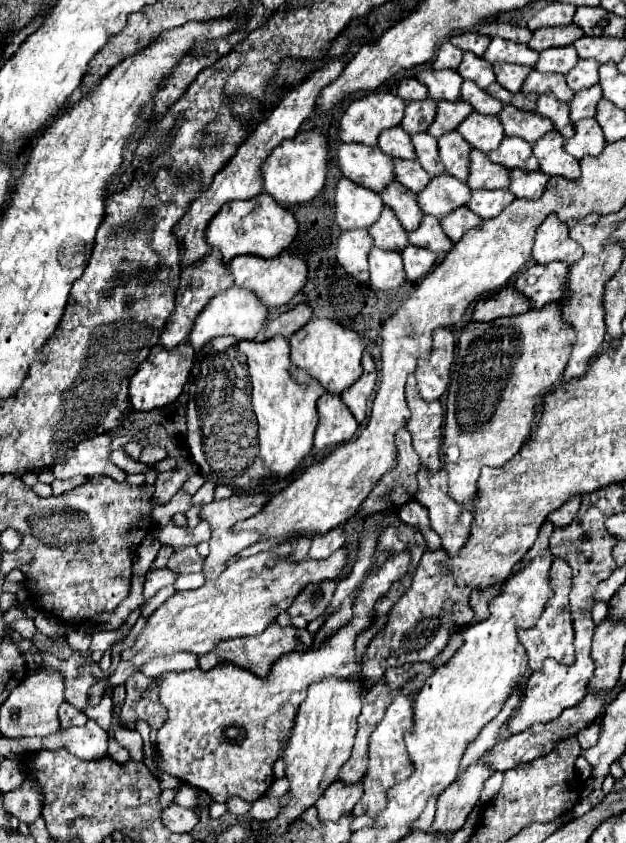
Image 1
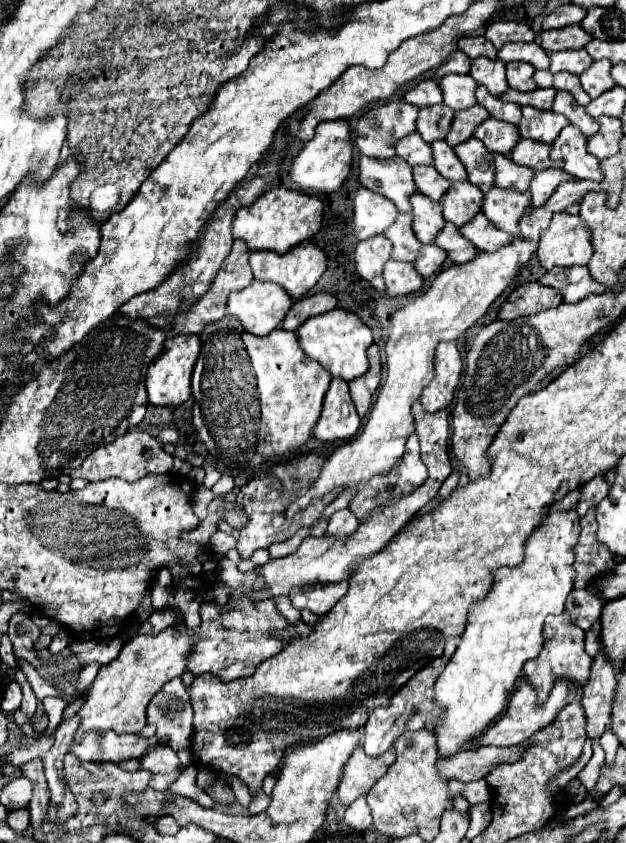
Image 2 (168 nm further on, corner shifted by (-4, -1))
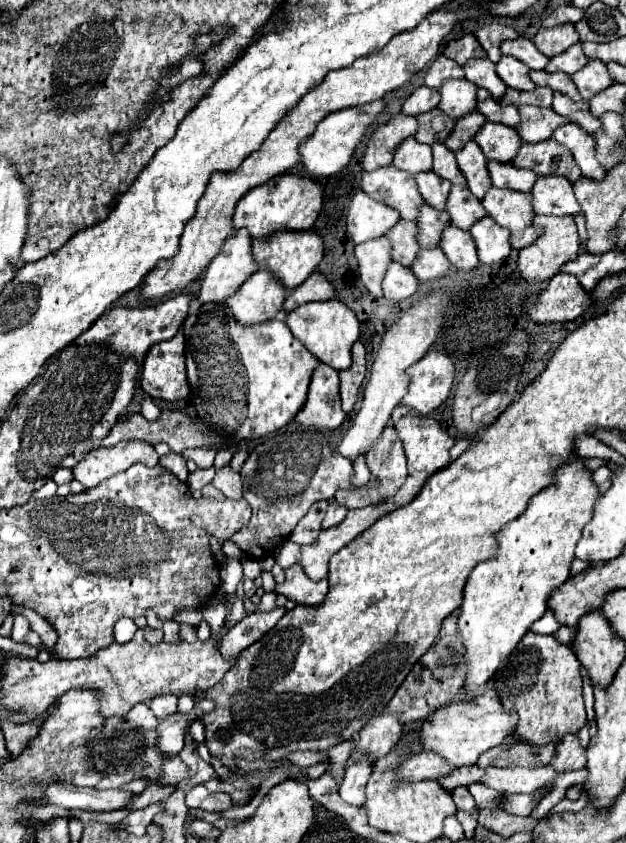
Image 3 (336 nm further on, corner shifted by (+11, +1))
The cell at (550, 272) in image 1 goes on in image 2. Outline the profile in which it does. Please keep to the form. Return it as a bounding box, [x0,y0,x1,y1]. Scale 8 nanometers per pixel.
[545,267,605,303]

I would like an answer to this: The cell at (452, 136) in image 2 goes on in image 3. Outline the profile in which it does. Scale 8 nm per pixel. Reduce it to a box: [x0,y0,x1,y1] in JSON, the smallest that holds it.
[444,111,486,151]

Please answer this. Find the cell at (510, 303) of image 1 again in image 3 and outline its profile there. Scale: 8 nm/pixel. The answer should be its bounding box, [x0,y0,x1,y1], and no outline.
[524,273,592,323]

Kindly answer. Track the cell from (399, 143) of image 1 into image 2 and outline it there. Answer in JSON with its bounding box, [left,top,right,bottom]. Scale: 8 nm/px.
[395,131,433,167]

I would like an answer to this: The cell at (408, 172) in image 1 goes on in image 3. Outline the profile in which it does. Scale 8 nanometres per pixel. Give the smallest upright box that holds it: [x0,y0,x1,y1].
[414,173,450,209]

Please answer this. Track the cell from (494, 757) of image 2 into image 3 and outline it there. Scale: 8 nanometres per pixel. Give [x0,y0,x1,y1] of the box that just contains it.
[400,751,448,781]

